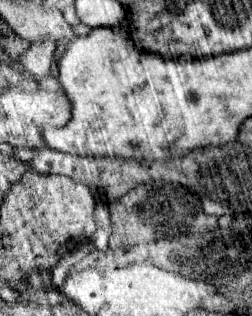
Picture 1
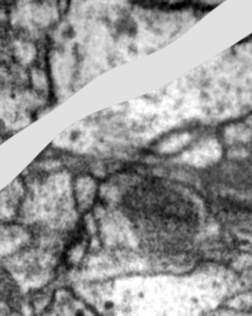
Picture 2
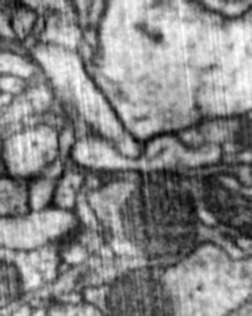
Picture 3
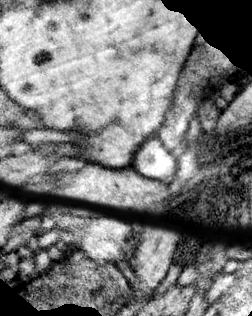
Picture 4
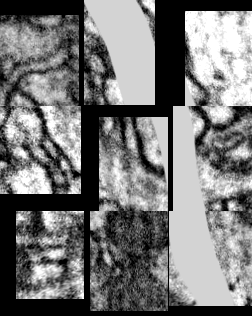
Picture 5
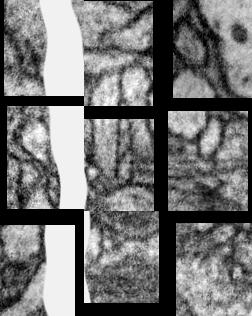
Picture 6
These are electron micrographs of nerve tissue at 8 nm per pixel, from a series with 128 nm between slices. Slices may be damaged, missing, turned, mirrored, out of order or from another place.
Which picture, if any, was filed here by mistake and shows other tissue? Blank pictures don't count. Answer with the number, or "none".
none

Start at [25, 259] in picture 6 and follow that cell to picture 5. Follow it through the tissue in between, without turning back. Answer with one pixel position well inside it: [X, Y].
[30, 182]

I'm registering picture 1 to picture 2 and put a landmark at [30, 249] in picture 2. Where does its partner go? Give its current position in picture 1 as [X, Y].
[31, 245]

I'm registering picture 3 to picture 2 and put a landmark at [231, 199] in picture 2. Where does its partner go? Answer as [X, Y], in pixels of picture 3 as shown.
[231, 192]

